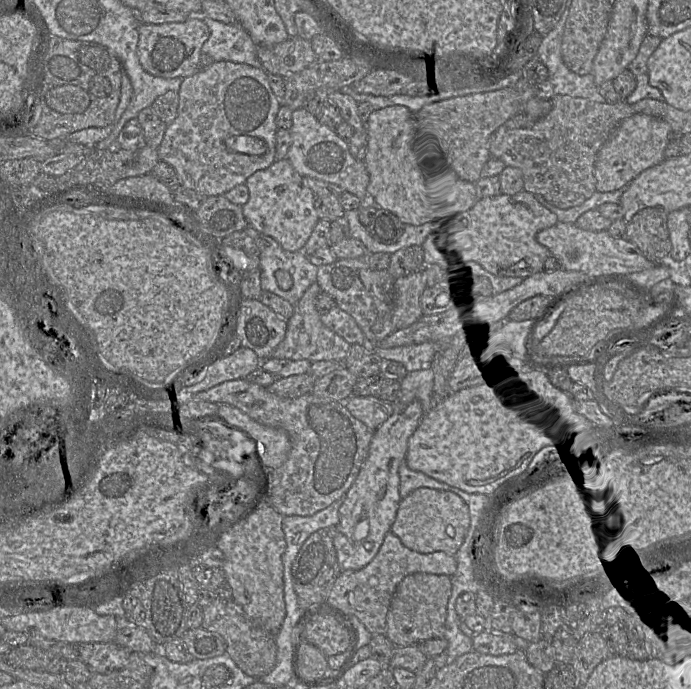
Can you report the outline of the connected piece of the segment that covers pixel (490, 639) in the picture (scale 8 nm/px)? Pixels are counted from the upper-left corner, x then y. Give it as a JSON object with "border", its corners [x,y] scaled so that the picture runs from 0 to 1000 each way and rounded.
{"border":[[[708,914],[687,919],[683,932],[685,945],[718,952],[742,949],[750,942],[758,942],[760,945],[766,935],[744,920]]]}

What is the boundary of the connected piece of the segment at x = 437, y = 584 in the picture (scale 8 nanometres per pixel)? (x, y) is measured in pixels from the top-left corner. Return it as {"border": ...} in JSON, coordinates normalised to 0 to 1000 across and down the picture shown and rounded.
{"border":[[[622,832],[589,835],[575,851],[560,891],[559,923],[573,939],[603,936],[643,923],[647,878],[654,858],[653,837]]]}

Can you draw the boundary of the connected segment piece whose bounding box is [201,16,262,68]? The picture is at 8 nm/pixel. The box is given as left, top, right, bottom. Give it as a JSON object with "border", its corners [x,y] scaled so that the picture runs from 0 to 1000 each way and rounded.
{"border":[[[294,23],[294,32],[304,44],[304,52],[291,70],[310,90],[333,89],[379,99],[372,81],[372,67],[362,51],[343,33],[326,35]]]}

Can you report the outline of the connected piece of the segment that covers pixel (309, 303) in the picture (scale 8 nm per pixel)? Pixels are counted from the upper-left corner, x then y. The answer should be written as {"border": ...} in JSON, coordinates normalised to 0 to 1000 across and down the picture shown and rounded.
{"border":[[[454,409],[441,422],[437,433],[425,444],[425,454],[415,466],[415,480],[410,495],[397,507],[392,518],[420,522],[466,522],[498,525],[508,501],[493,488],[473,476],[465,466],[465,457],[457,448],[457,434],[465,425],[462,412]]]}

